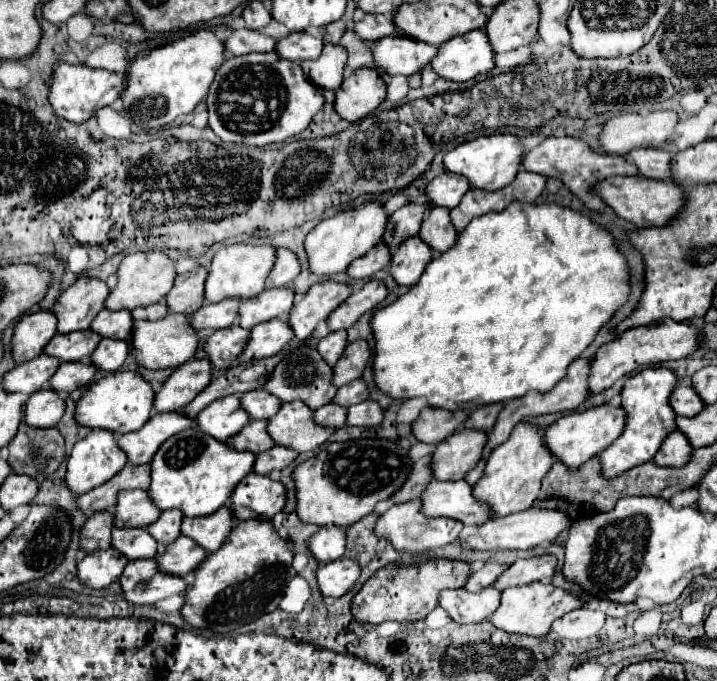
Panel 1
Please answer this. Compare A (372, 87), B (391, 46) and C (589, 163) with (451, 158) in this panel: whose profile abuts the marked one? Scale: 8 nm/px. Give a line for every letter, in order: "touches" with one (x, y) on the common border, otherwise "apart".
A: apart
B: apart
C: touches (522, 161)

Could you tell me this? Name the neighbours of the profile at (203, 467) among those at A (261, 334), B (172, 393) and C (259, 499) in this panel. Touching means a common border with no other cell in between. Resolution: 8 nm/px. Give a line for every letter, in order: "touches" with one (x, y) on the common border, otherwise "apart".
A: apart
B: apart
C: touches (237, 485)

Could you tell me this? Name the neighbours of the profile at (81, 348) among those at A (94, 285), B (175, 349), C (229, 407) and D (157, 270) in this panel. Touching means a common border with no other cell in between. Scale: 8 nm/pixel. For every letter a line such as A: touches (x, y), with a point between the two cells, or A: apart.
A: touches (73, 330)
B: apart
C: apart
D: apart

